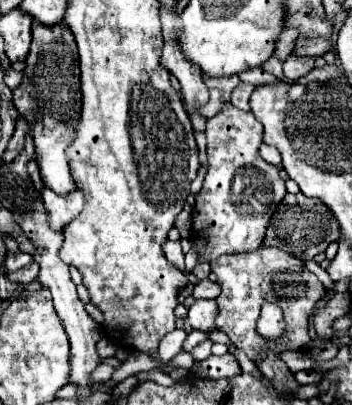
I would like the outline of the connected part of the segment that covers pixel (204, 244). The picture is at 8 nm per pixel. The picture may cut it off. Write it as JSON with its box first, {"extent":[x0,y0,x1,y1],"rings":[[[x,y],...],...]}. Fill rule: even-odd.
{"extent":[190,102,286,262],"rings":[[[230,102],[224,104],[222,112],[208,120],[206,138],[208,138],[208,174],[204,178],[202,190],[196,194],[196,212],[192,214],[194,234],[190,236],[192,246],[198,254],[198,262],[216,260],[222,254],[258,250],[276,206],[286,196],[286,186],[278,174],[278,168],[264,162],[262,156],[258,154],[258,146],[262,144],[262,124],[250,112],[242,112],[234,108]]]}

